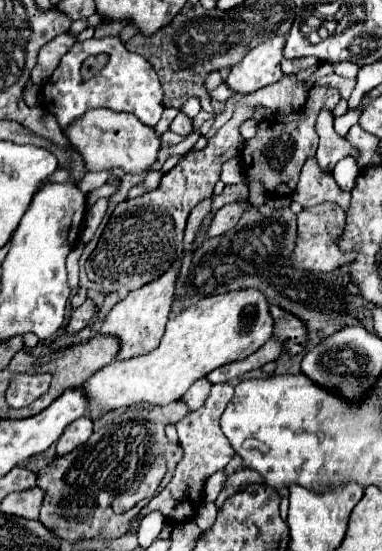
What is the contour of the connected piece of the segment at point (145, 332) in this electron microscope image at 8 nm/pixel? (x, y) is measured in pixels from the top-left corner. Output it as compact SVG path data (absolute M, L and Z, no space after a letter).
M182 258L170 266L160 278L156 278L154 282L132 290L124 300L120 300L110 314L104 318L102 328L98 330L100 334L112 334L120 340L120 354L118 358L132 358L132 356L140 356L146 354L150 350L154 350L164 334L164 326L168 322L168 314L170 314L170 306L174 302L176 296L176 280L178 280L178 270L180 270L180 262Z

